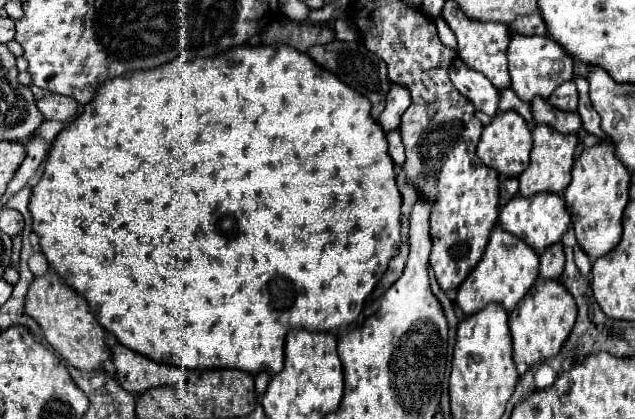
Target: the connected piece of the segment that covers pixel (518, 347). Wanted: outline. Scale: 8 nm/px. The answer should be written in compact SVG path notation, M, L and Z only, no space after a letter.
M539 277L529 289L529 293L517 303L513 313L515 315L509 315L509 329L513 337L513 359L515 363L523 361L529 367L533 367L535 363L541 363L559 353L559 349L563 347L573 329L577 305L571 293L567 293L567 289L561 285L561 281Z

